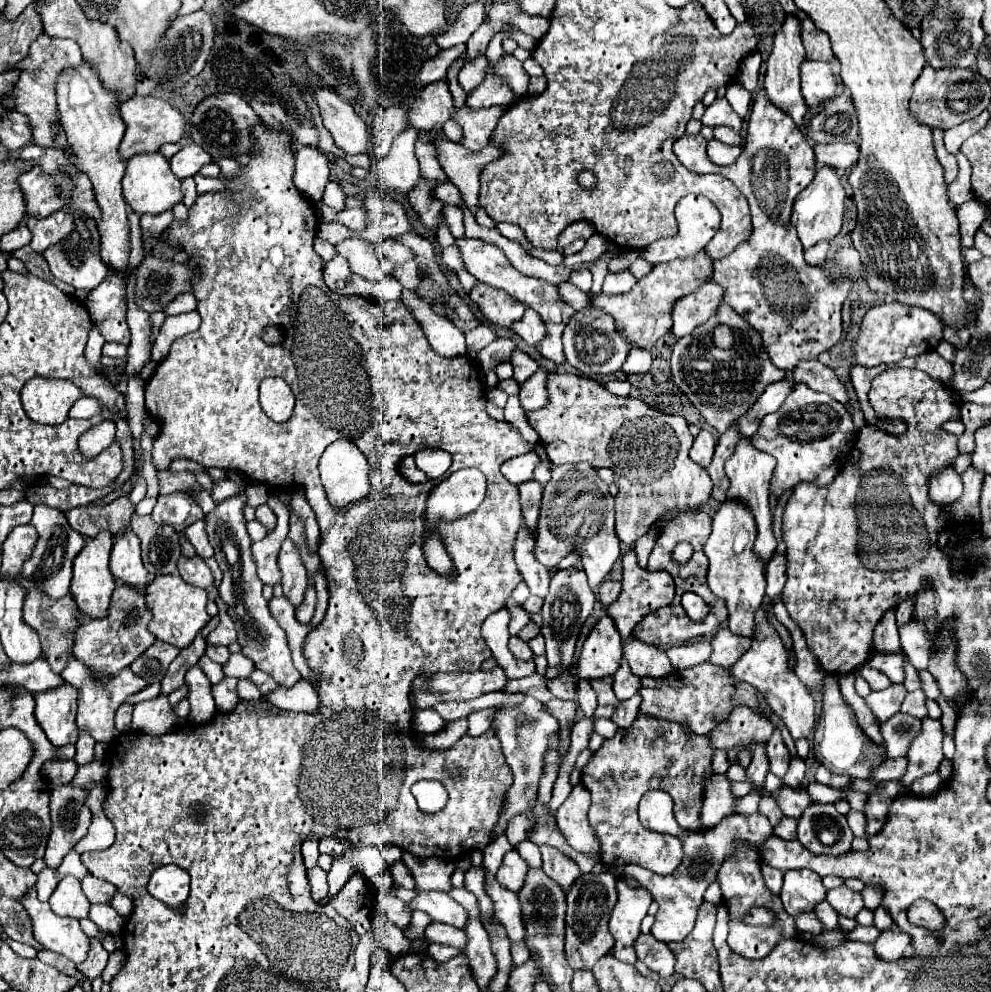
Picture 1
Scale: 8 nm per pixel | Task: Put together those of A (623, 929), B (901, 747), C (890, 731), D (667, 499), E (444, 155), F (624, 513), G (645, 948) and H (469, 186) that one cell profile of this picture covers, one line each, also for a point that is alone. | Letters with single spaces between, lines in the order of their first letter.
A
B C
D F
E H
G

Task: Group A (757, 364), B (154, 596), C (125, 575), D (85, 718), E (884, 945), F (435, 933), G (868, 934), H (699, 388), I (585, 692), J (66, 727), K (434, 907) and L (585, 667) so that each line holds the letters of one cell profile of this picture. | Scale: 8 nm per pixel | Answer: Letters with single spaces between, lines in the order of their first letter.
A H
B
C
D
E
F
G
I
J
K
L

